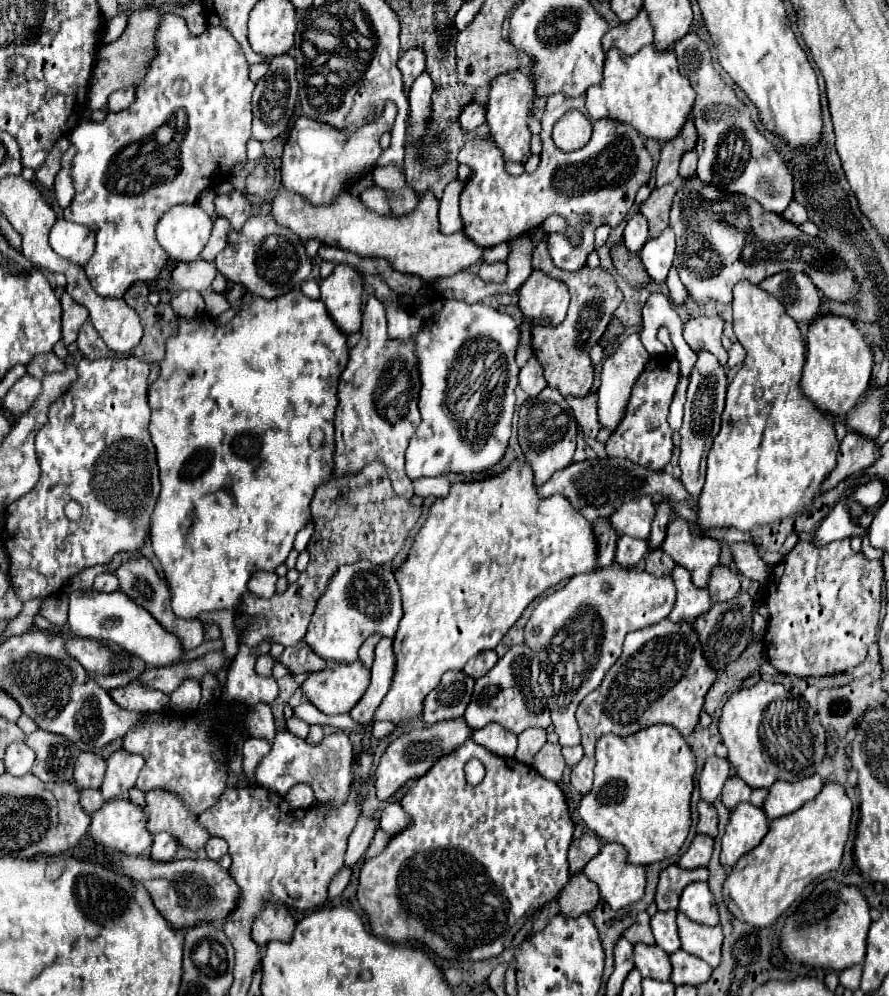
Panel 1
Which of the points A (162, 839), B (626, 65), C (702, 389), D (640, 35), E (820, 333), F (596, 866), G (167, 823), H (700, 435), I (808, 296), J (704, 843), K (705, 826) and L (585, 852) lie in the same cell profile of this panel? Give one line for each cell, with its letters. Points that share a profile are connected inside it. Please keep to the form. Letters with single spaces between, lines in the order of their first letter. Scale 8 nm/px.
A
B
C H
D
E
F
G
I
J
K
L

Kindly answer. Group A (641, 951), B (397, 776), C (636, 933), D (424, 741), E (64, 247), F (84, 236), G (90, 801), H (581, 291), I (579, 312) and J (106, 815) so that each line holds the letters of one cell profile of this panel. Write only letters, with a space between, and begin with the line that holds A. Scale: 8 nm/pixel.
A
B D
C
E F
G
H I
J

